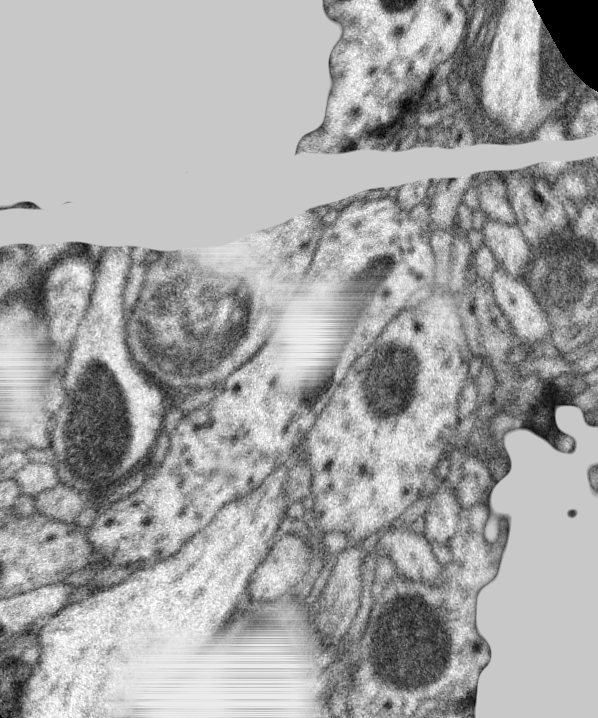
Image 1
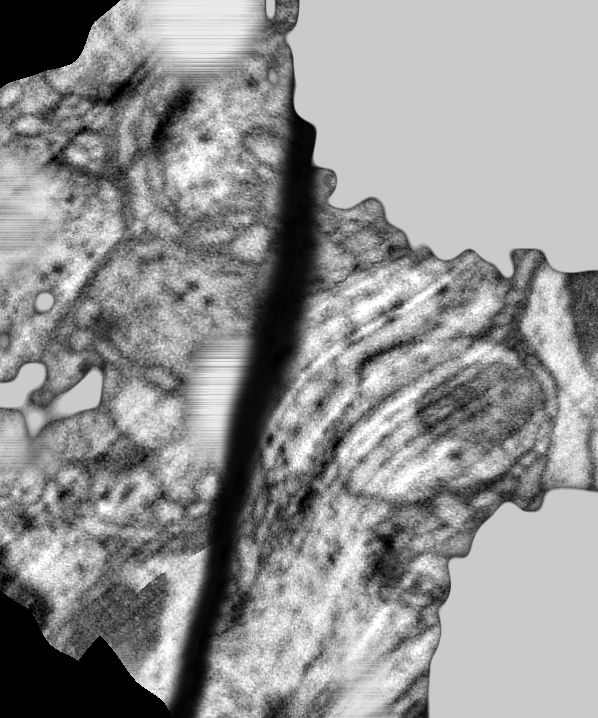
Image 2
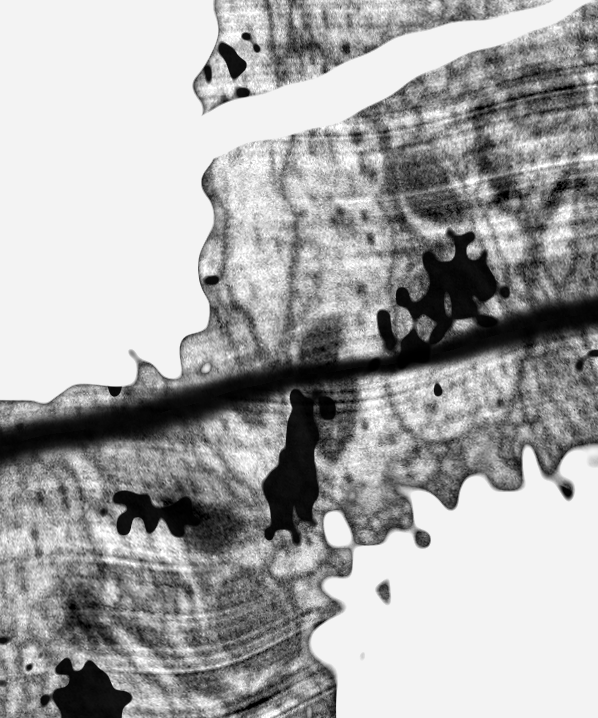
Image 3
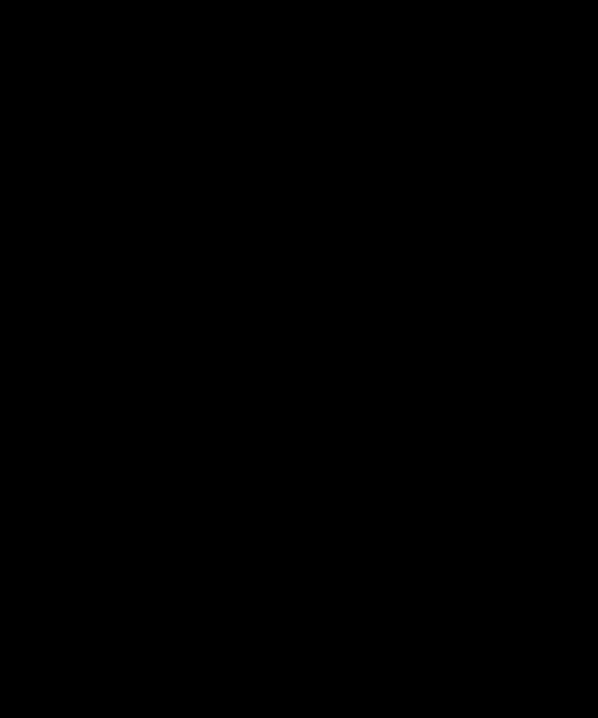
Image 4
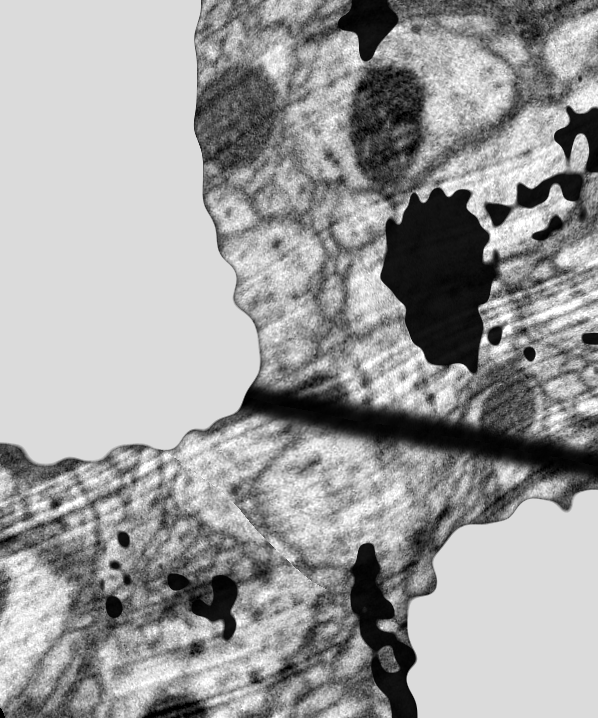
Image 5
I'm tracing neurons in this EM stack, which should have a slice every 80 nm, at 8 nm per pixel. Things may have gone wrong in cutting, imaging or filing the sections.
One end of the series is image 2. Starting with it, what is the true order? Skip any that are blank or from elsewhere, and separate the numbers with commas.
2, 1, 5, 3

